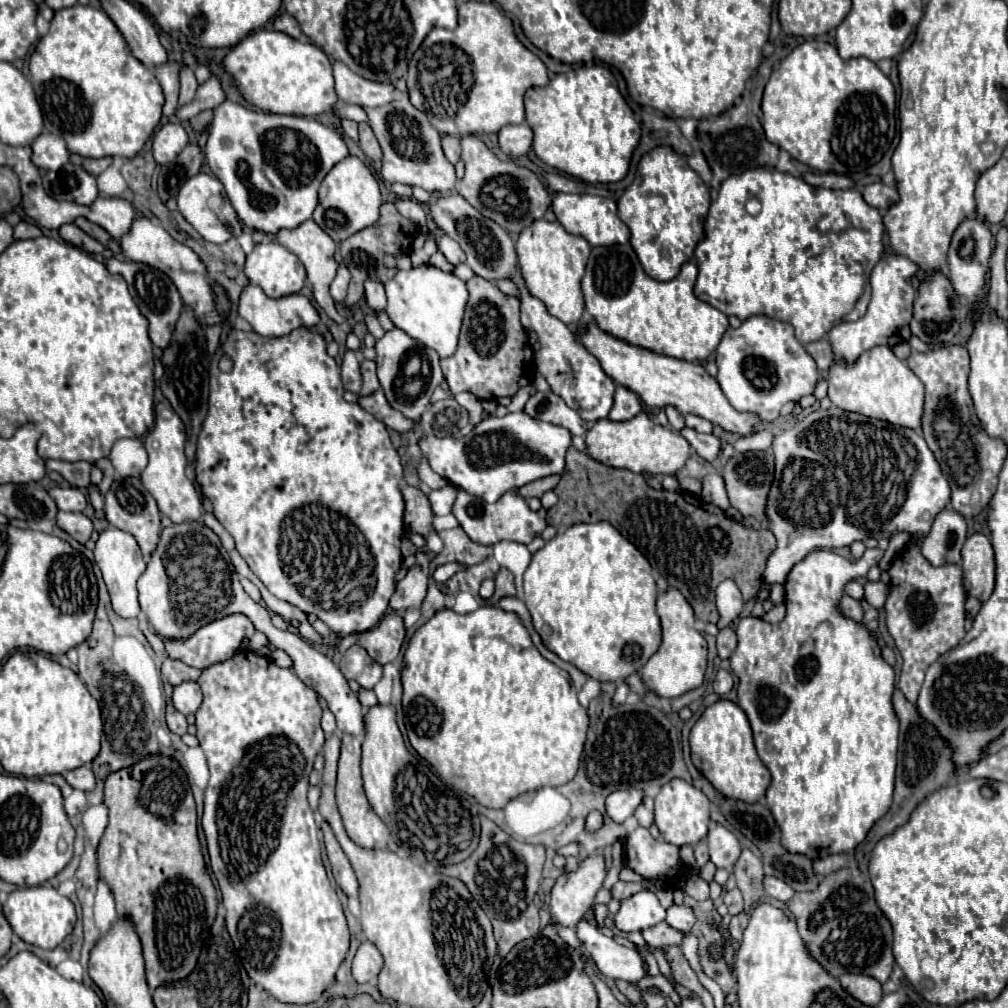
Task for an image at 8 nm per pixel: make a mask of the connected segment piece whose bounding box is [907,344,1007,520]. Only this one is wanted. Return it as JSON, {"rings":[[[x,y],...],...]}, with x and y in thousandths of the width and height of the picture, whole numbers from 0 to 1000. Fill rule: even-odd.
{"rings":[[[936,343],[918,351],[906,349],[900,355],[900,363],[918,381],[918,411],[916,411],[916,435],[928,450],[934,466],[943,482],[943,502],[947,508],[963,516],[979,504],[983,492],[989,486],[989,472],[999,452],[997,438],[983,437],[967,415],[965,399],[959,387],[961,351],[955,343]]]}

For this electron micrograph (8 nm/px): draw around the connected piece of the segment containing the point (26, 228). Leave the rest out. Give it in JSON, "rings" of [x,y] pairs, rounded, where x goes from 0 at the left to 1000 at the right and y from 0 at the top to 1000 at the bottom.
{"rings":[[[19,220],[15,224],[15,232],[13,232],[17,238],[33,238],[33,236],[39,236],[41,234],[41,228],[35,224],[35,222],[29,222],[29,220]]]}

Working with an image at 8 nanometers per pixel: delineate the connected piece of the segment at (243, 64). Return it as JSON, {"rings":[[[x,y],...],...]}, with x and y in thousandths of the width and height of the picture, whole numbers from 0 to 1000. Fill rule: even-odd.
{"rings":[[[255,30],[243,36],[223,58],[221,69],[231,77],[237,93],[253,107],[271,113],[293,113],[293,115],[316,115],[330,111],[334,93],[330,87],[330,67],[326,56],[313,44],[301,44],[275,30]]]}

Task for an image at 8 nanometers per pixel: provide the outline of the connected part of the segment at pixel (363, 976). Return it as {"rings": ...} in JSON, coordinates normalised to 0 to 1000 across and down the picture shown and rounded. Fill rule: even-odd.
{"rings":[[[360,935],[350,950],[350,970],[356,976],[362,976],[362,974],[368,976],[376,968],[378,960],[380,960],[378,944],[368,935]]]}

